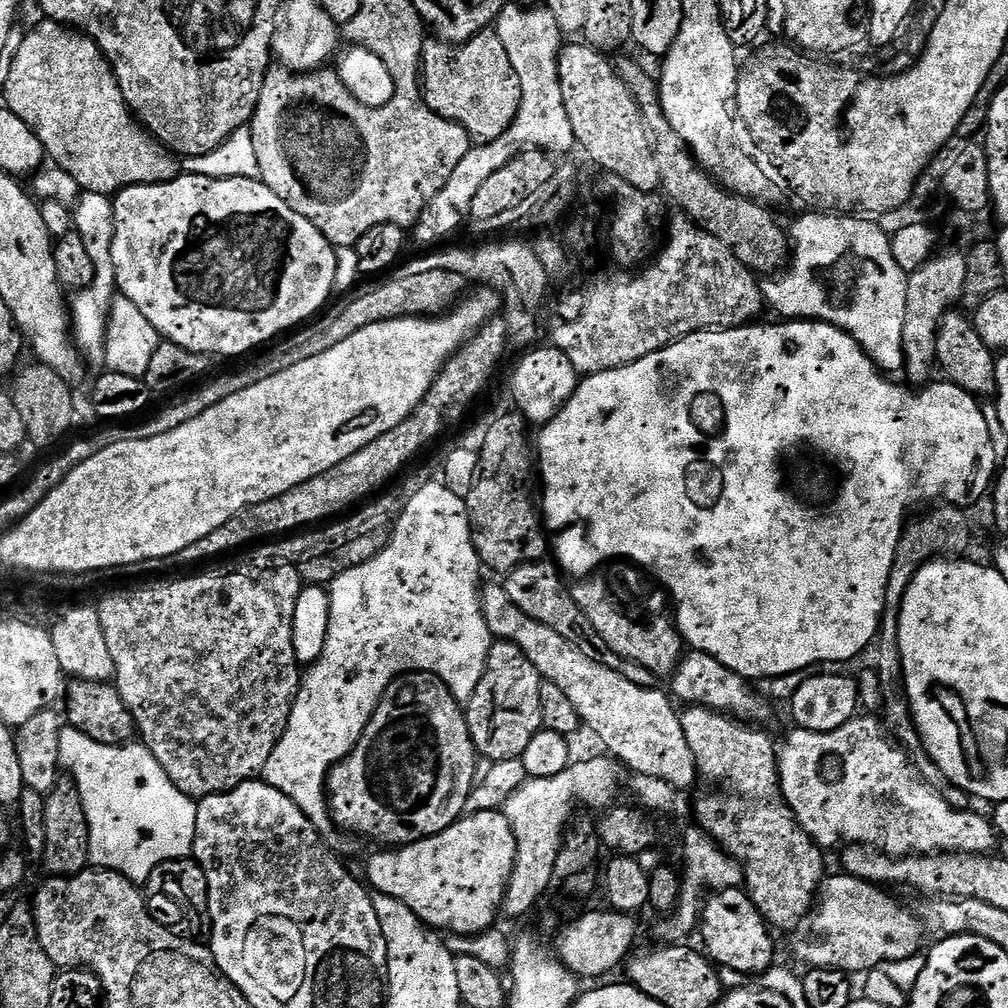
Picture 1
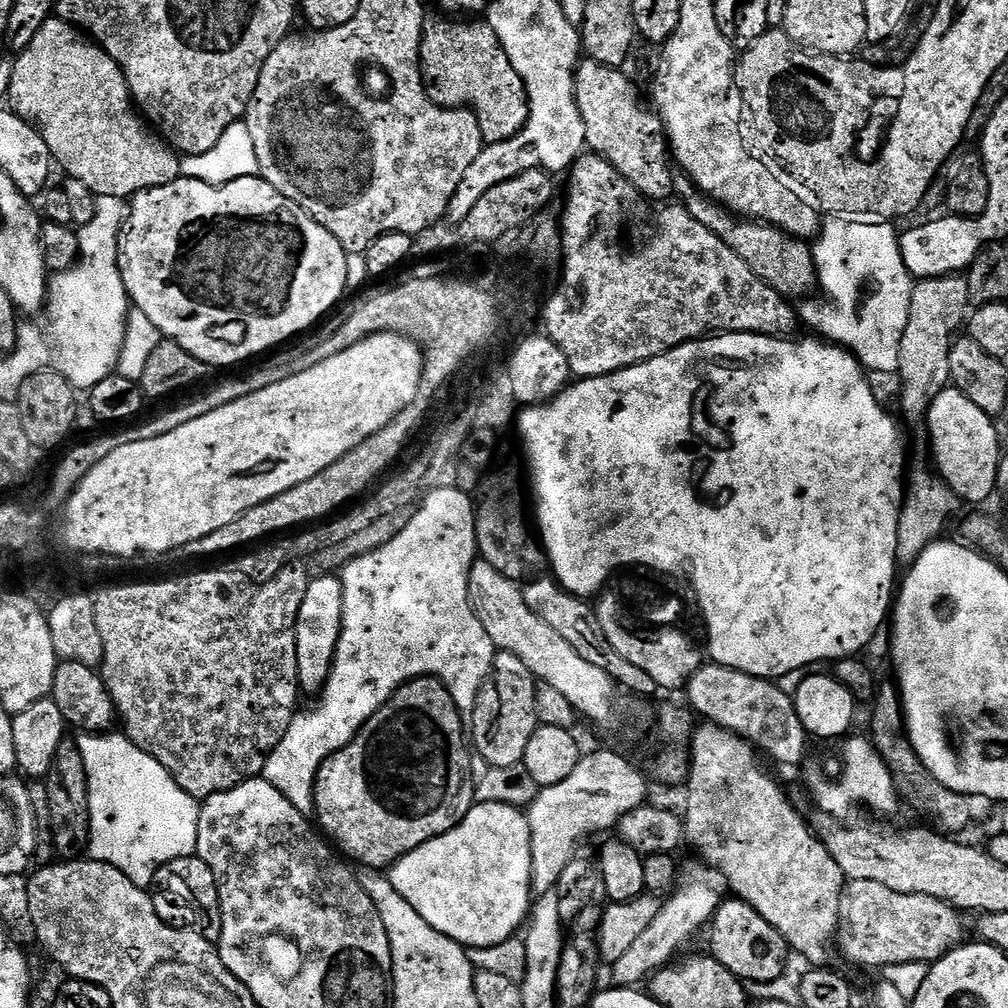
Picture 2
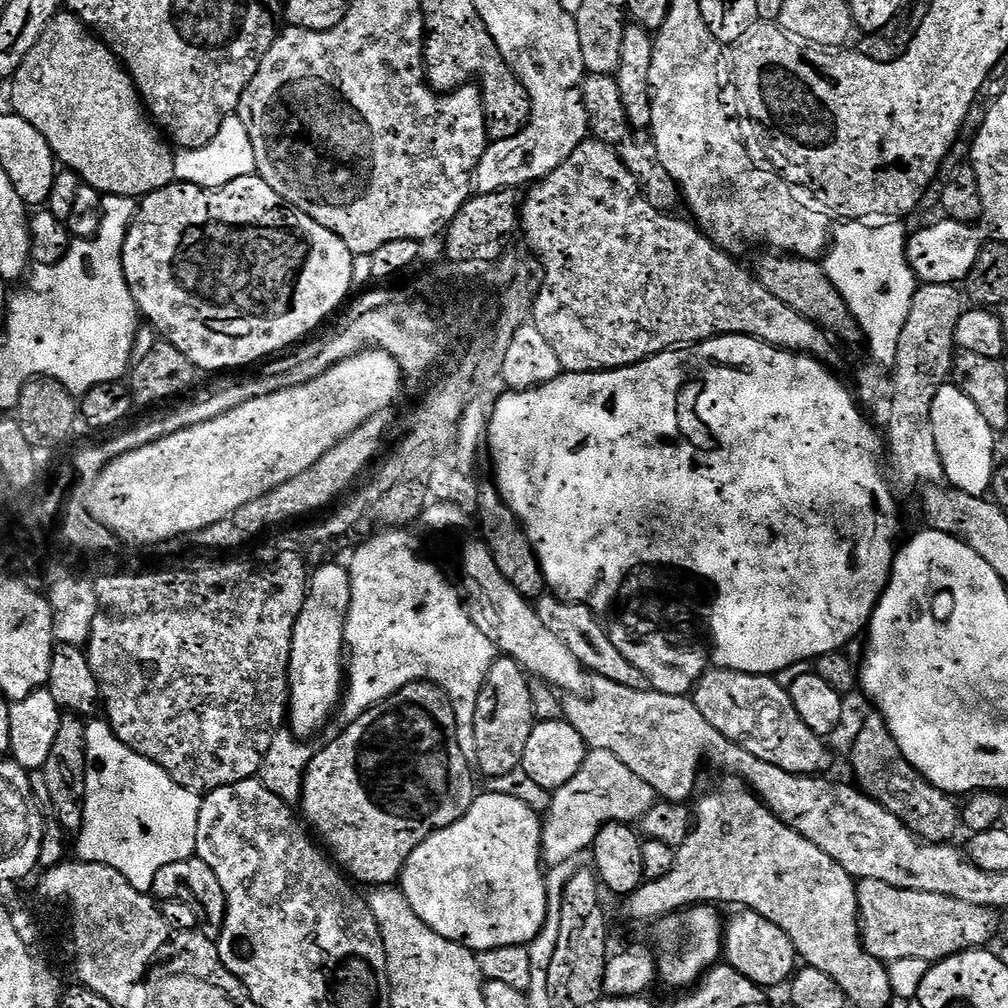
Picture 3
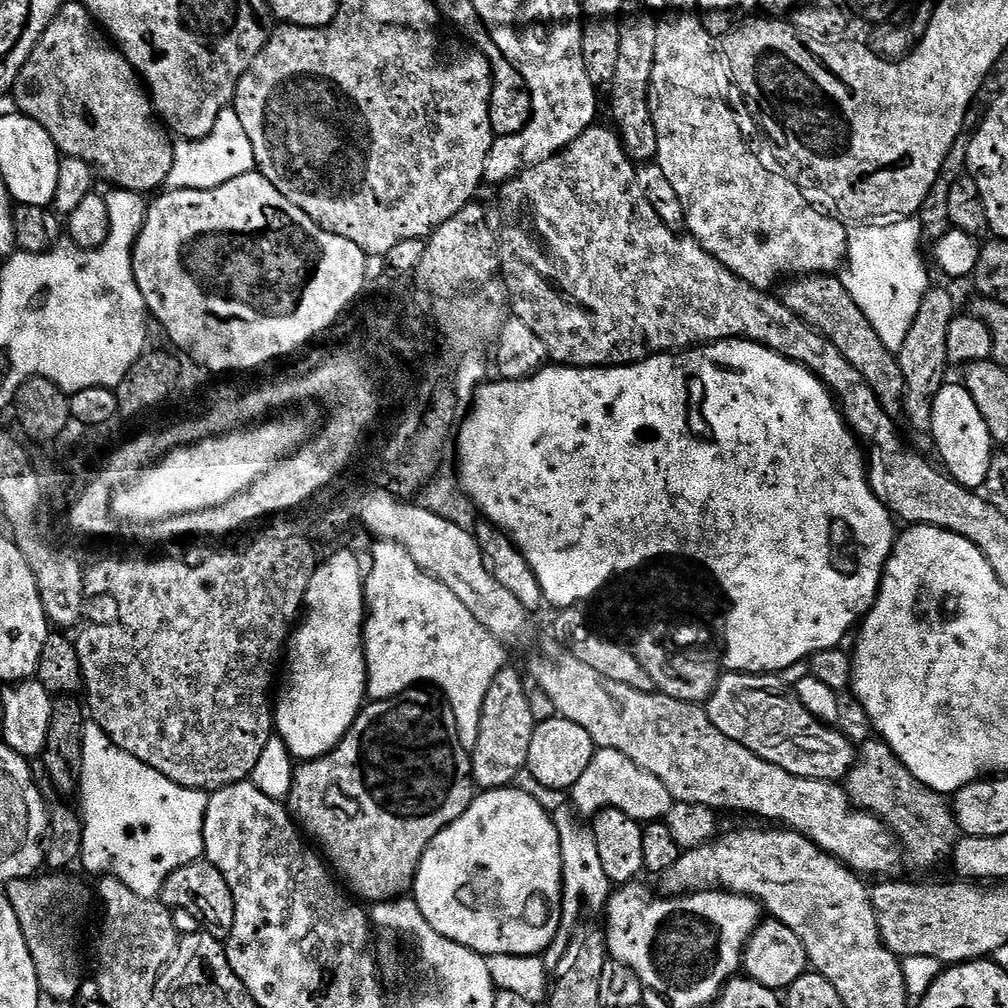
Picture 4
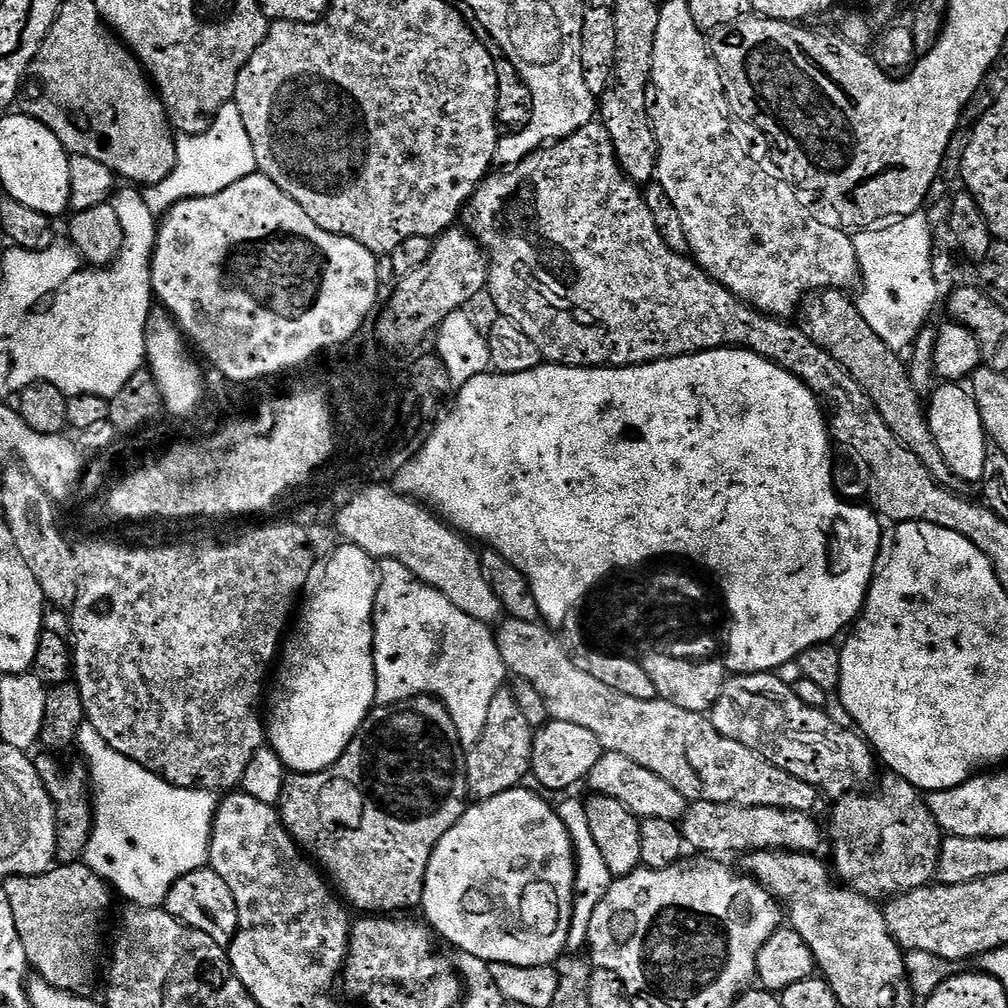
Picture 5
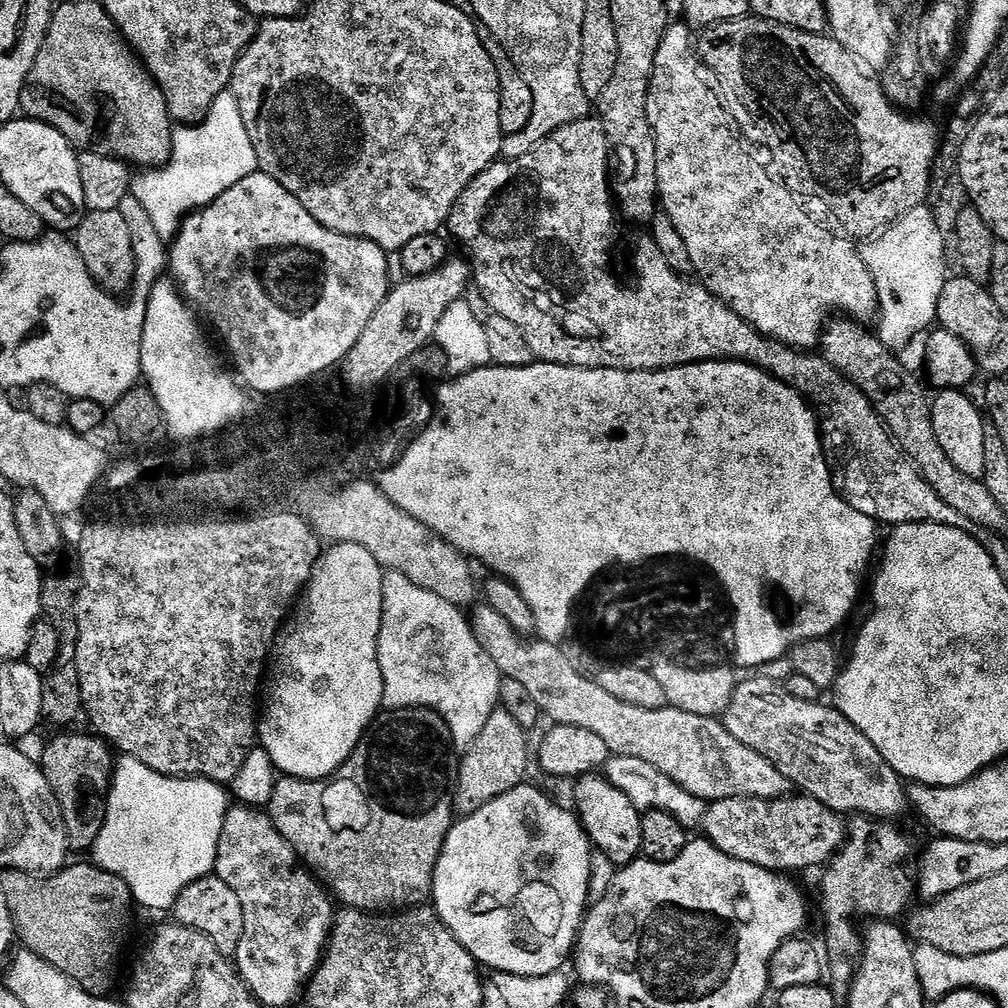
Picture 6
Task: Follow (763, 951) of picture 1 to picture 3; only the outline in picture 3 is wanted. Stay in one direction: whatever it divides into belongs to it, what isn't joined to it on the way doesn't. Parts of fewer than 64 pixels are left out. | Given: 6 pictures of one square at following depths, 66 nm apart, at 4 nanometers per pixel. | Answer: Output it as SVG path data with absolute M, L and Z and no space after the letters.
M737 911L733 920L727 921L722 945L723 959L734 970L738 970L750 982L765 990L773 990L779 984L787 985L798 968L798 957L794 942L774 922L762 918L756 912Z

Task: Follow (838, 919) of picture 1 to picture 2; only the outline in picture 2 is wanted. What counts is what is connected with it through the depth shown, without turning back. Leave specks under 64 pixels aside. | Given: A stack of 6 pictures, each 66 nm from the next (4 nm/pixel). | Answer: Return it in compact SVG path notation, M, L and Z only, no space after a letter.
M848 880L840 913L838 952L840 948L852 964L876 970L902 962L931 965L965 943L963 918L952 905L926 894L898 894L882 882Z

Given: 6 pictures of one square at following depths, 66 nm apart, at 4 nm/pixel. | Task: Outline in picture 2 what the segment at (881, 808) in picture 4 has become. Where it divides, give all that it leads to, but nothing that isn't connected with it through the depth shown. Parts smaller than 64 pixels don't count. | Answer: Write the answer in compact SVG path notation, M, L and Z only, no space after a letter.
M882 683L875 689L875 700L870 704L872 709L872 732L870 739L878 750L878 754L886 762L896 784L896 790L905 801L908 800L920 812L925 812L933 820L935 827L944 834L960 834L963 828L972 824L976 816L977 801L971 796L963 796L961 792L950 790L926 770L926 766L918 758L914 746L908 740L908 725L904 718L904 703L900 701L900 689L895 683Z

